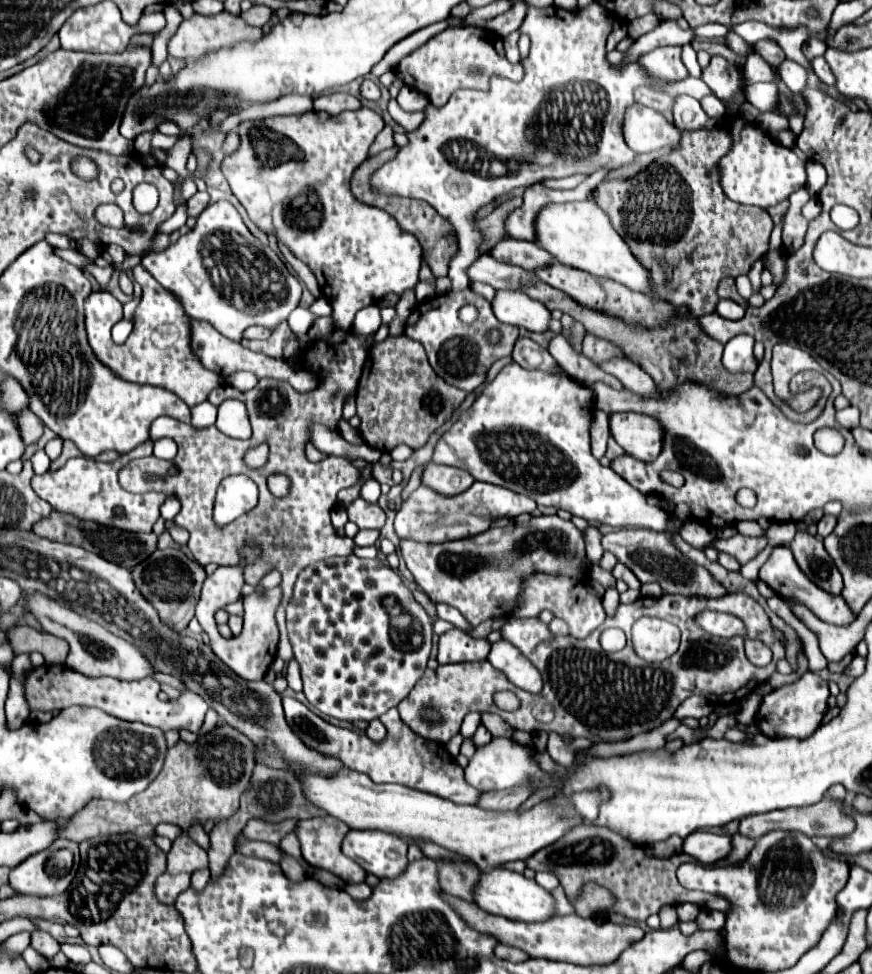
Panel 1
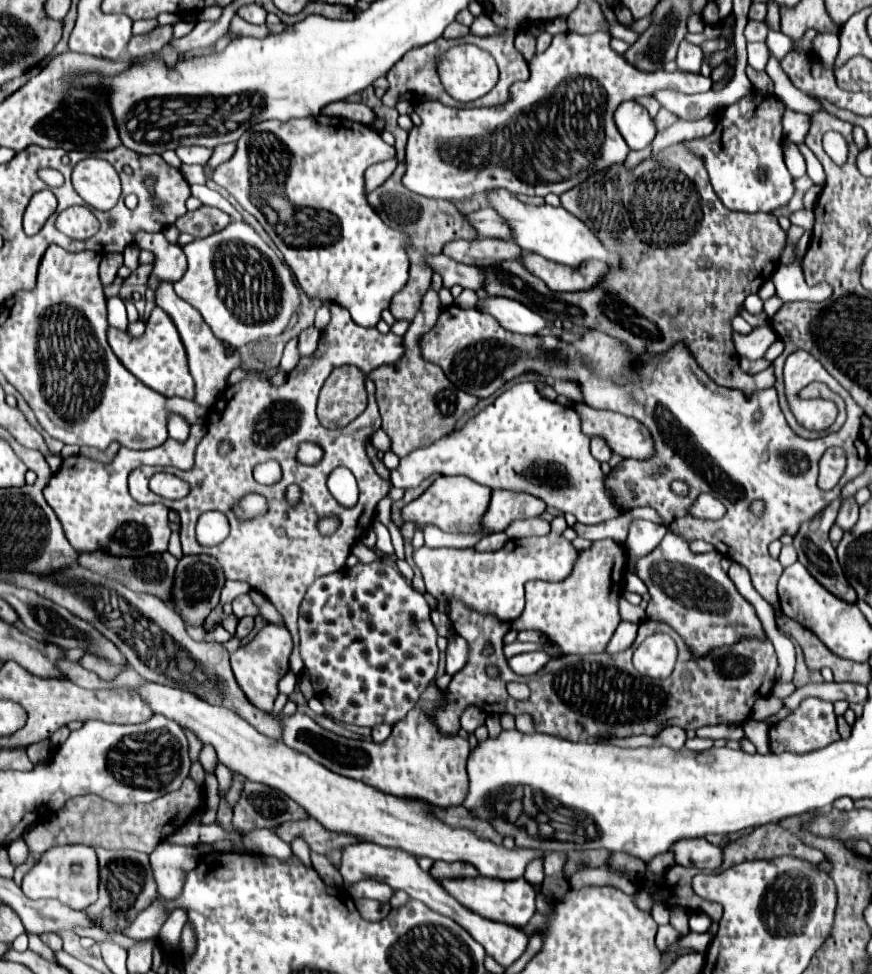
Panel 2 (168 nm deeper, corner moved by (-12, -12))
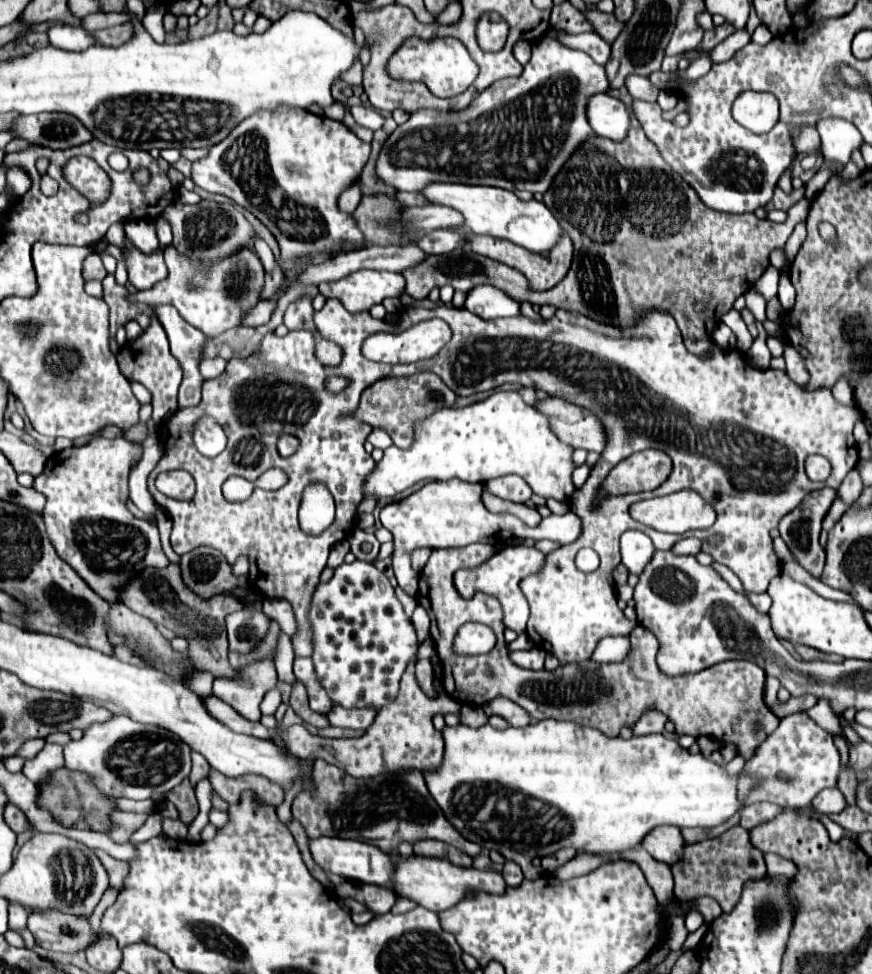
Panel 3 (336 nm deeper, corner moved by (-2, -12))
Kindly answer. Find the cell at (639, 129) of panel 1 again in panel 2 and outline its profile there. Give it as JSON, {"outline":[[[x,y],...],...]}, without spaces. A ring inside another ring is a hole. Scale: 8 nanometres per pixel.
{"outline":[[[624,101],[616,113],[616,129],[620,129],[620,135],[624,137],[626,145],[630,149],[644,149],[652,143],[656,137],[656,125],[650,115],[646,115],[646,109],[636,101]]]}

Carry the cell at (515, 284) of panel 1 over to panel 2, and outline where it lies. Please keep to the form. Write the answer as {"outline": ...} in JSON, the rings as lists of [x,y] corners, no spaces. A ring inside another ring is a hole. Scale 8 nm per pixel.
{"outline":[[[438,253],[436,257],[426,257],[426,265],[434,273],[442,275],[444,287],[448,289],[452,285],[462,285],[464,289],[482,289],[484,285],[484,273],[478,267],[452,261],[444,253]]]}

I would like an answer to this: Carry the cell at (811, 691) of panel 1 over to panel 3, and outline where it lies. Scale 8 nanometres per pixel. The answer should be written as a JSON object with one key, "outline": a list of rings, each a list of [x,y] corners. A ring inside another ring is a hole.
{"outline":[[[794,713],[788,715],[780,721],[780,725],[776,727],[776,731],[772,731],[766,741],[756,749],[756,753],[746,761],[746,771],[754,771],[756,775],[764,777],[764,783],[758,789],[750,789],[750,785],[746,785],[746,781],[742,781],[742,801],[748,803],[758,803],[758,801],[770,801],[782,807],[808,807],[814,799],[814,795],[826,787],[836,787],[838,781],[838,771],[840,771],[840,753],[834,747],[832,735],[828,731],[824,731],[808,713]],[[776,773],[786,773],[790,777],[788,783],[778,781]]]}

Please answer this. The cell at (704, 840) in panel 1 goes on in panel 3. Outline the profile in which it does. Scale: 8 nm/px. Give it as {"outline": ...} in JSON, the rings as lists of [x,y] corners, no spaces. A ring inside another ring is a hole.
{"outline":[[[658,827],[654,829],[654,833],[650,833],[650,837],[646,837],[646,841],[642,841],[642,847],[660,863],[666,865],[674,865],[682,859],[684,855],[684,837],[680,833],[678,827]]]}

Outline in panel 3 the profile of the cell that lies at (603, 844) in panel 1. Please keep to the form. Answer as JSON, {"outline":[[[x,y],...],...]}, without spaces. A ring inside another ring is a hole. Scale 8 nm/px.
{"outline":[[[736,825],[716,839],[686,845],[686,857],[682,857],[680,865],[672,865],[672,875],[674,897],[678,901],[712,897],[714,901],[718,901],[722,911],[730,911],[734,907],[734,901],[738,901],[738,891],[742,891],[742,883],[766,875],[766,863],[764,853],[752,845],[750,833],[744,827]]]}

